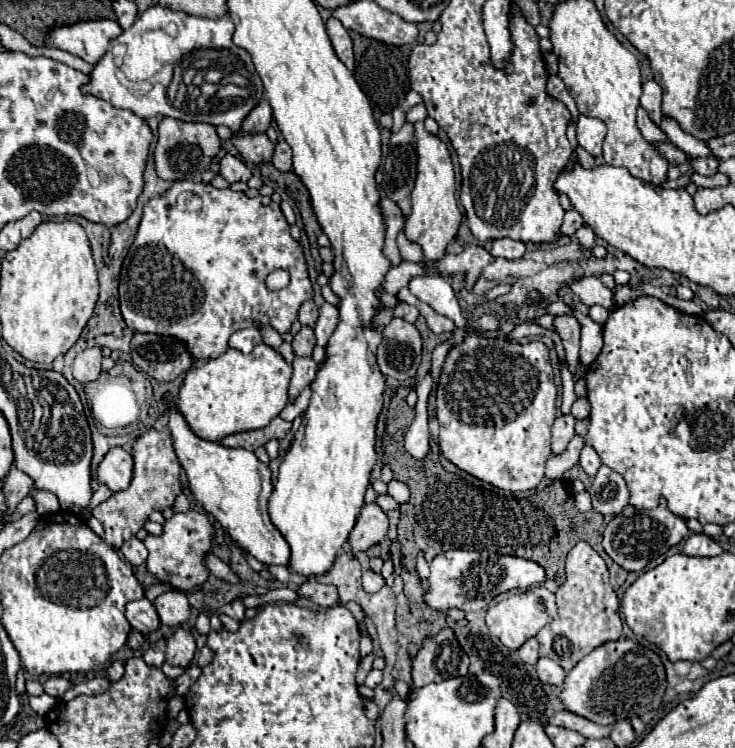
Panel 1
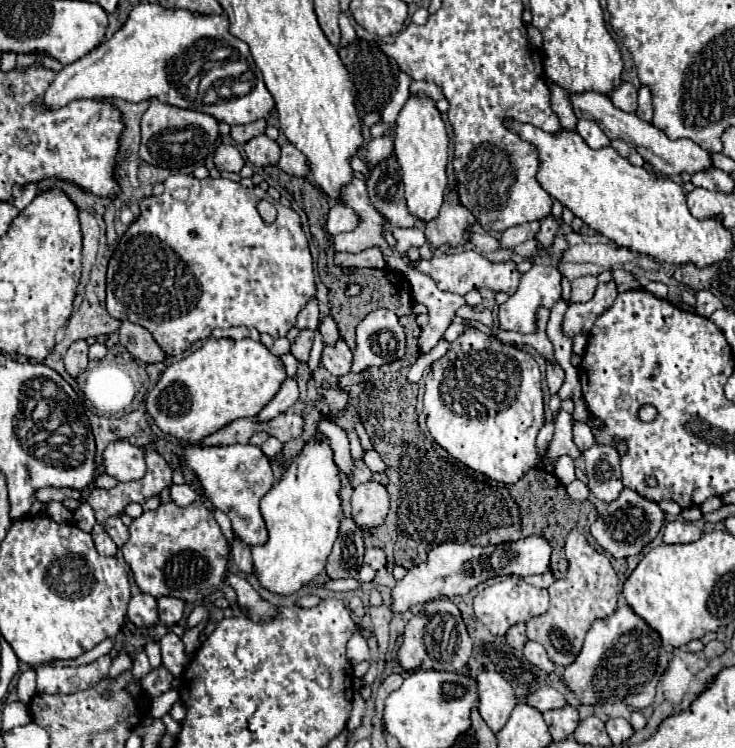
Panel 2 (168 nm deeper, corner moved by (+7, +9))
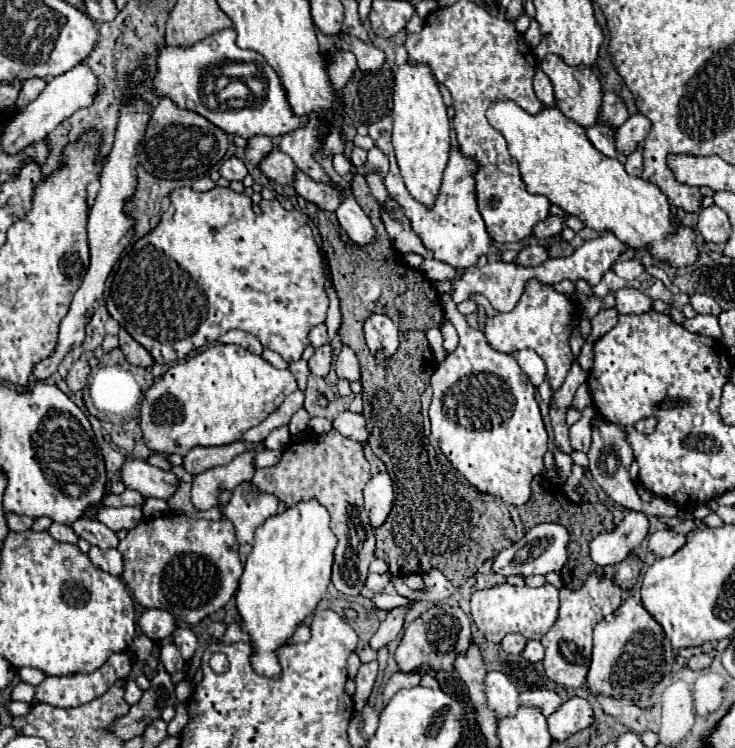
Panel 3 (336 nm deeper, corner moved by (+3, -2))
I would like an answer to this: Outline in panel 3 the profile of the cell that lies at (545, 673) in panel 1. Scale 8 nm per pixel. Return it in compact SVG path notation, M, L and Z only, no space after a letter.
M528 640L522 656L526 660L530 660L530 662L540 662L544 658L544 646L542 646L542 642L540 640Z

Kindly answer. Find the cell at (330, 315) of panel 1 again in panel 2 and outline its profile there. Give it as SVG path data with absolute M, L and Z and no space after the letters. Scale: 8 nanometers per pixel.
M326 315L326 317L320 319L320 327L318 327L318 331L320 331L322 341L324 341L326 345L332 345L332 343L340 337L338 327L336 327L336 321L334 321L332 315Z

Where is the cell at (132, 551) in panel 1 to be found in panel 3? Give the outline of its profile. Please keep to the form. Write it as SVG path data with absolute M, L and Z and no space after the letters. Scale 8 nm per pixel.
M80 518L72 524L72 530L78 534L78 538L88 540L92 546L98 546L98 548L116 548L118 546L116 534L98 520Z

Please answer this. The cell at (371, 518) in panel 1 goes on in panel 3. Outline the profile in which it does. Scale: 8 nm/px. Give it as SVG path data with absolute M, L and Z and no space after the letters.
M380 472L370 478L370 482L364 488L364 502L370 516L370 524L378 528L390 514L390 508L394 502L392 478L388 472Z

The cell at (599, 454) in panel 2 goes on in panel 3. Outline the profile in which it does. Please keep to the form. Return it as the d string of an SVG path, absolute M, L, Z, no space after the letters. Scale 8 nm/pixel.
M594 412L590 426L592 426L592 446L588 450L588 460L590 460L588 468L590 468L592 478L606 490L606 494L614 502L622 504L628 510L638 510L642 500L636 494L636 486L634 486L634 482L630 480L630 474L628 474L628 468L634 460L634 454L632 454L632 448L626 440L626 430L620 424L612 424L612 422L604 420L598 412Z

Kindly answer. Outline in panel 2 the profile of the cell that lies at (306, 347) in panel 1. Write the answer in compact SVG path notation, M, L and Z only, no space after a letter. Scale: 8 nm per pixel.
M300 329L296 341L290 347L290 353L298 359L298 361L308 361L308 353L312 349L312 341L314 341L314 331L312 329Z

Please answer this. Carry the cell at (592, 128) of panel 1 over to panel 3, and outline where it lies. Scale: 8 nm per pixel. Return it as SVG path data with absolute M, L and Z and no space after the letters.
M596 124L596 126L590 126L590 128L586 130L586 134L590 136L590 142L592 142L602 154L606 154L606 156L610 156L610 158L616 158L616 156L618 156L616 148L614 148L614 130L612 130L612 128L606 128L606 126L602 126L602 124Z

